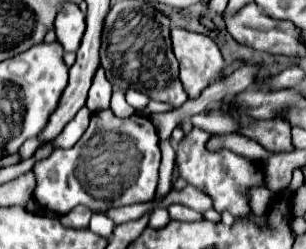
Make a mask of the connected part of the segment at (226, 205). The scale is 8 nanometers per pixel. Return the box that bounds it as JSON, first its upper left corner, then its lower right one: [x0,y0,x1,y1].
[176,127,266,219]

